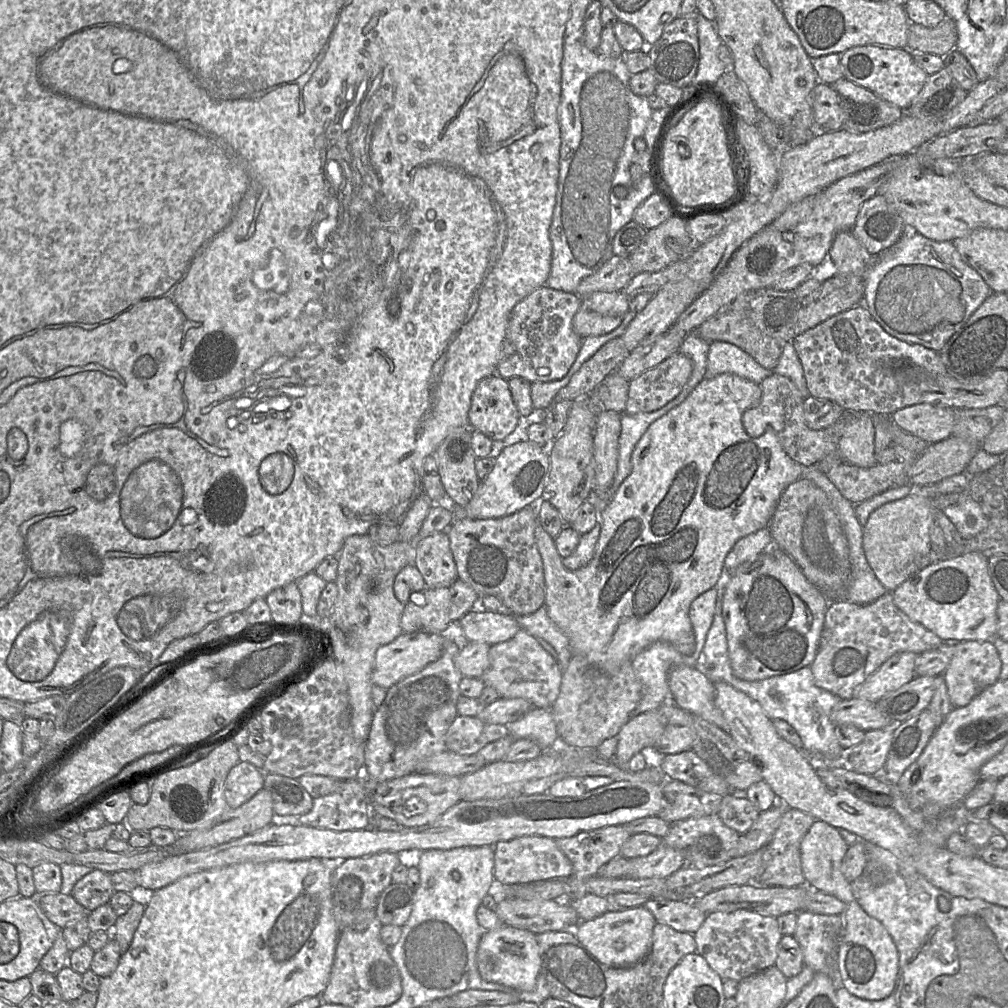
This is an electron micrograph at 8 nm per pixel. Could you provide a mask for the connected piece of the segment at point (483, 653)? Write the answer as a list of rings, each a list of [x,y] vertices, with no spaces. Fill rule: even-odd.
[[[466,642],[456,655],[454,664],[464,677],[480,678],[489,667],[491,645],[483,642]]]

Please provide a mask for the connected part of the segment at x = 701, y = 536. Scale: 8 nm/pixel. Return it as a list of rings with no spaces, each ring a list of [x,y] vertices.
[[[731,373],[704,378],[678,406],[655,420],[636,443],[631,457],[632,470],[600,513],[601,531],[593,558],[578,570],[568,570],[563,565],[554,539],[538,523],[535,527],[535,541],[542,558],[545,582],[545,607],[550,619],[569,639],[572,654],[584,656],[589,663],[607,674],[615,674],[621,666],[632,661],[641,651],[655,642],[667,642],[680,653],[688,655],[695,649],[695,635],[689,618],[689,608],[699,595],[714,588],[724,569],[724,560],[734,544],[741,538],[768,526],[777,501],[790,483],[798,480],[803,465],[793,461],[782,449],[774,431],[767,425],[757,437],[748,435],[742,424],[745,411],[758,408],[761,403],[761,388],[755,382]]]

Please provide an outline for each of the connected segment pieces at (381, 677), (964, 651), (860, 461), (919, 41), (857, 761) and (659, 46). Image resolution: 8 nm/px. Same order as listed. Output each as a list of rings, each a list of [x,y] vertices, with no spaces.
[[[419,631],[401,633],[392,642],[385,644],[376,651],[372,683],[384,689],[389,689],[404,678],[413,675],[428,664],[440,658],[443,652],[445,637],[440,633]]]
[[[990,641],[957,642],[955,653],[943,673],[949,700],[953,708],[967,706],[973,698],[999,680],[1000,672],[1001,660]]]
[[[854,414],[839,440],[842,461],[862,468],[874,466],[877,463],[874,438],[872,414]]]
[[[946,16],[936,27],[910,23],[906,48],[912,53],[928,53],[943,57],[956,48],[957,40],[956,23]]]
[[[895,725],[865,732],[861,743],[846,751],[845,764],[857,773],[881,776]]]
[[[695,16],[674,19],[664,28],[662,35],[653,45],[647,45],[646,52],[649,55],[648,69],[658,83],[667,83],[679,88],[689,86],[697,73],[700,57]]]

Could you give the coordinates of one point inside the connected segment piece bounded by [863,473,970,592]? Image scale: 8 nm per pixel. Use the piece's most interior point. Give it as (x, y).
(896, 538)

